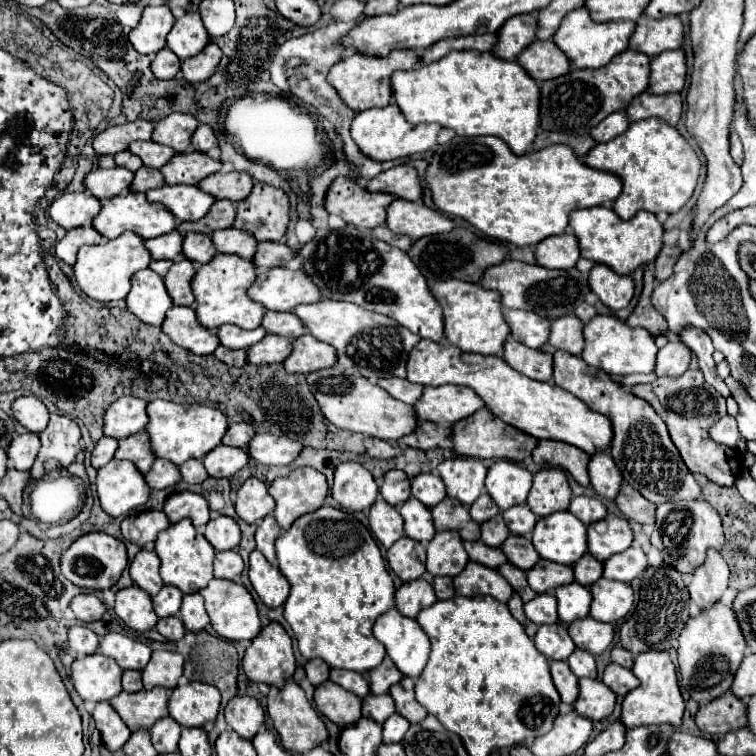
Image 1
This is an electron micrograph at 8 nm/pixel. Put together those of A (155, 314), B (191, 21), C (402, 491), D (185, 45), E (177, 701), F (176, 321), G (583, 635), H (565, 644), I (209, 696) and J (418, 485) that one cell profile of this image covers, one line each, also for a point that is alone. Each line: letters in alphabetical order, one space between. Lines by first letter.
A
B D
C
E I
F
G
H
J

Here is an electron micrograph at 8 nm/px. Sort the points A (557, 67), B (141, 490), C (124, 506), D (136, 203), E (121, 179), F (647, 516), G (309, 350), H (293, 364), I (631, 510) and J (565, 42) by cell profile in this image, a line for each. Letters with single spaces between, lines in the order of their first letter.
A
B C
D
E
F I
G H
J

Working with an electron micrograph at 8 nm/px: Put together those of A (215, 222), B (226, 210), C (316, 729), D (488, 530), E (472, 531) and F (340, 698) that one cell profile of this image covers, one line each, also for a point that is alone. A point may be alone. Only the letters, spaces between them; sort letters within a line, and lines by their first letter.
A B
C
D
E
F

